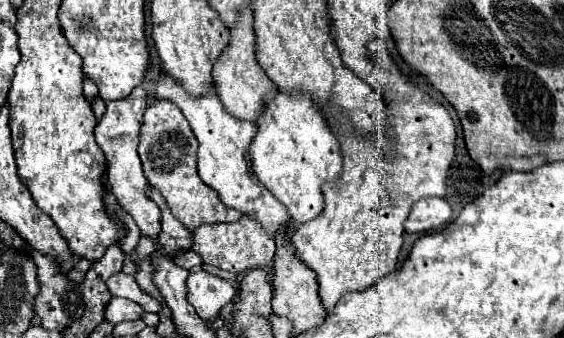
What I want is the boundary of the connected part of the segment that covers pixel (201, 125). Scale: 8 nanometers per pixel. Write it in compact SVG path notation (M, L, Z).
M162 71L156 81L156 99L166 99L180 107L180 111L188 119L188 123L200 143L198 175L208 187L218 191L220 199L224 199L224 203L228 207L234 207L242 213L252 213L256 219L260 219L264 229L272 235L276 235L278 229L290 225L292 219L290 219L286 207L264 187L264 183L260 183L260 179L252 171L252 161L248 159L248 147L256 135L256 123L232 117L224 109L214 83L212 83L212 91L208 91L208 95L200 95L200 99L196 99L196 97L188 95L184 91L184 87L180 87L180 83L176 83L176 79L172 79L168 73Z

